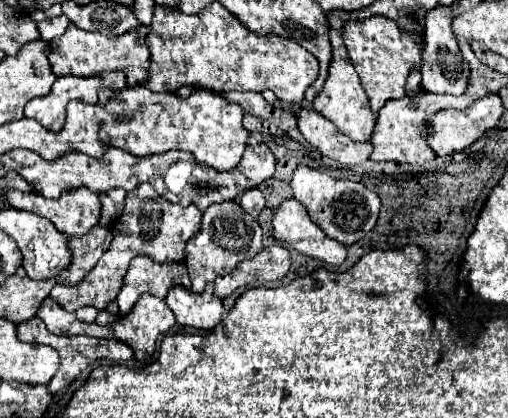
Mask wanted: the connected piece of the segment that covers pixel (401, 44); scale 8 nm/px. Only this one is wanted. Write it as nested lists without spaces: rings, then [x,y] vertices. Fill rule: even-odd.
[[[367,18],[365,22],[349,22],[349,26],[345,26],[343,38],[353,66],[361,76],[363,88],[371,100],[373,112],[379,112],[387,100],[405,96],[405,80],[409,76],[409,70],[413,70],[413,66],[417,66],[417,70],[421,68],[421,38],[413,38],[411,34],[397,30],[397,24],[389,22],[389,18]]]

